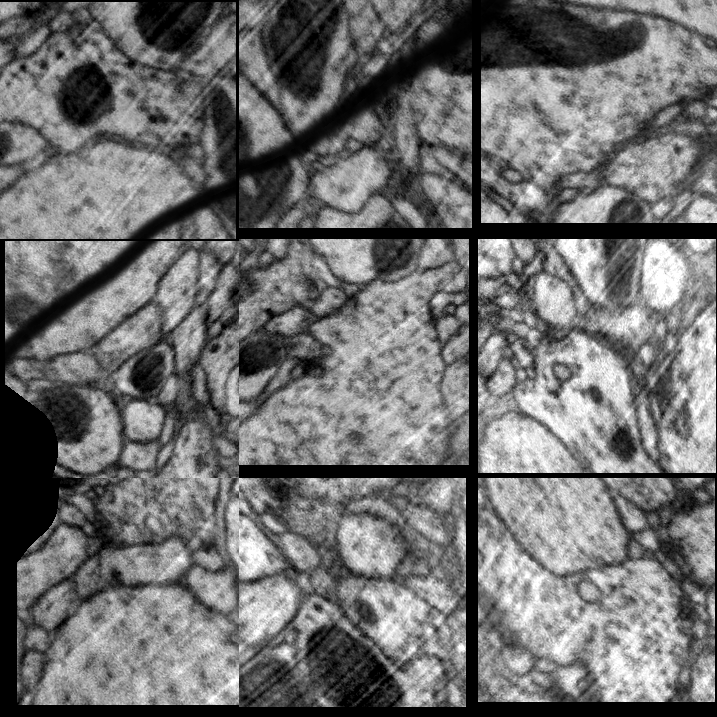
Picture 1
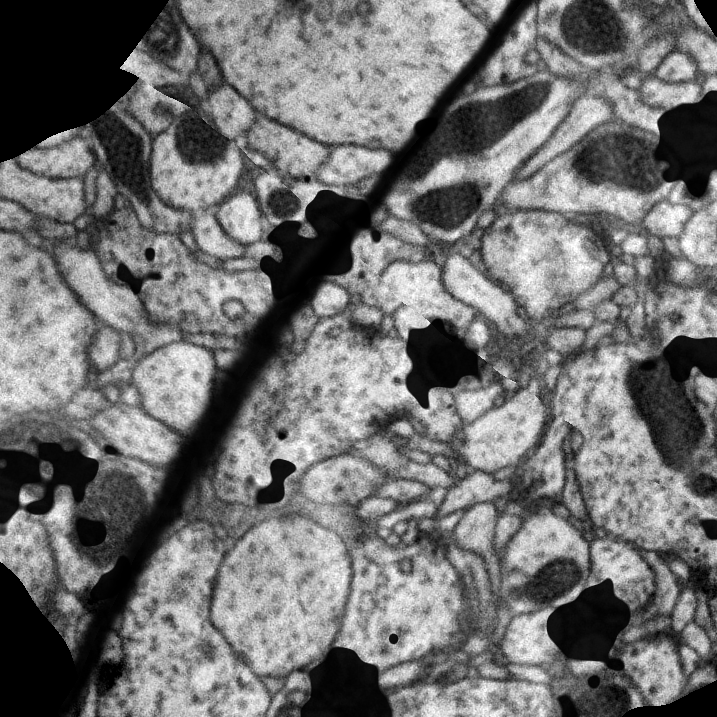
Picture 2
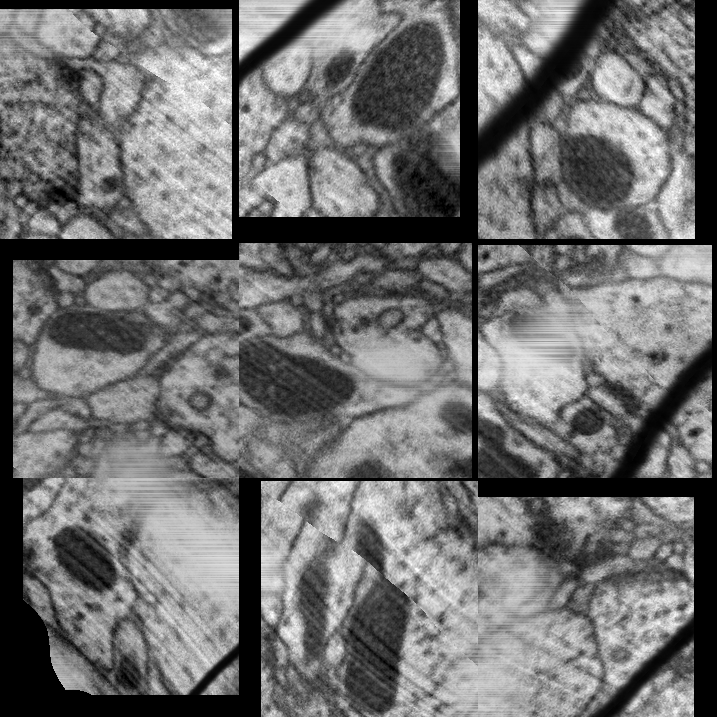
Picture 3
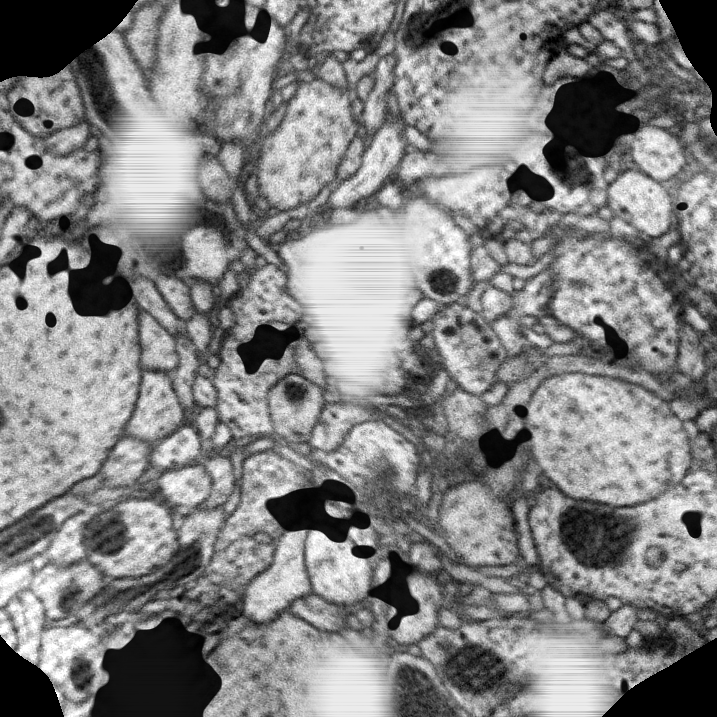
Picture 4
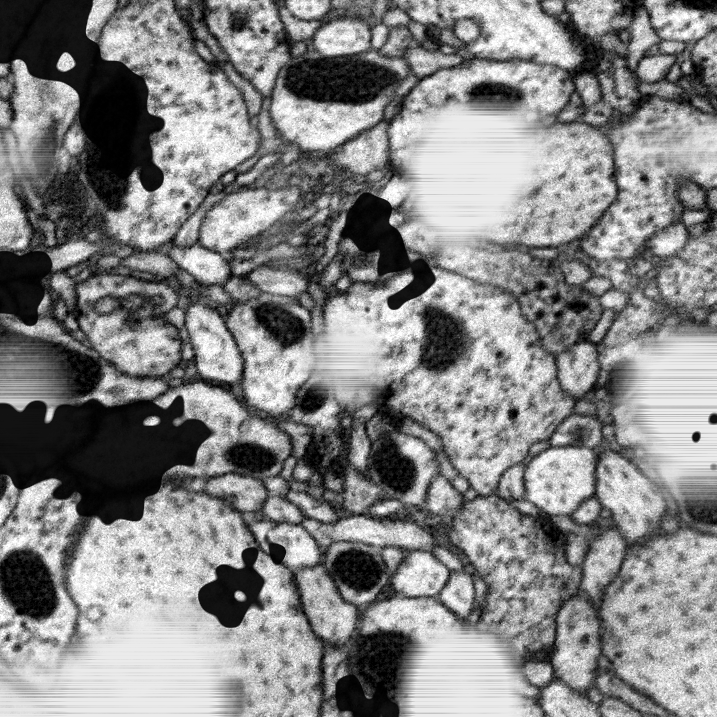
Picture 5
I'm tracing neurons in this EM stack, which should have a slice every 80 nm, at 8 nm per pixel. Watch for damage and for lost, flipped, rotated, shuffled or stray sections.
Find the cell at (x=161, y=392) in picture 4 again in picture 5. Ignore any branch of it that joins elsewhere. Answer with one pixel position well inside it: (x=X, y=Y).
(x=333, y=620)

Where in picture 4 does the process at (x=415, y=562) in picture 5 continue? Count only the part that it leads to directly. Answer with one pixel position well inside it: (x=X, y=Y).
(x=187, y=485)

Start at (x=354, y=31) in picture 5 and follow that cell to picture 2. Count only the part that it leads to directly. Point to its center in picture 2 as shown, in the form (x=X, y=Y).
(x=532, y=638)

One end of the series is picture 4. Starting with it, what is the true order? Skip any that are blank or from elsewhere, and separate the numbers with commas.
4, 2, 1, 3, 5

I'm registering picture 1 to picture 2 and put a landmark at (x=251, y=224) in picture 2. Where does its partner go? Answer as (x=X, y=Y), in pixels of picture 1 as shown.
(x=150, y=411)

